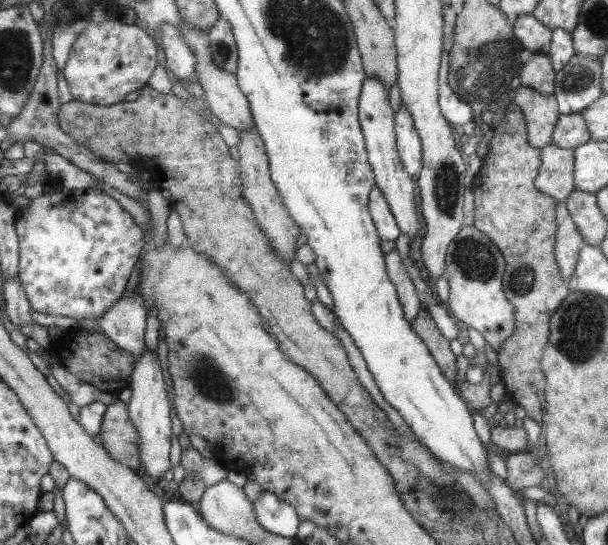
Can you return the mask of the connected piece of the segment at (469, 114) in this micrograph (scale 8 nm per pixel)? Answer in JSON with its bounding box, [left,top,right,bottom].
[438,51,473,126]

